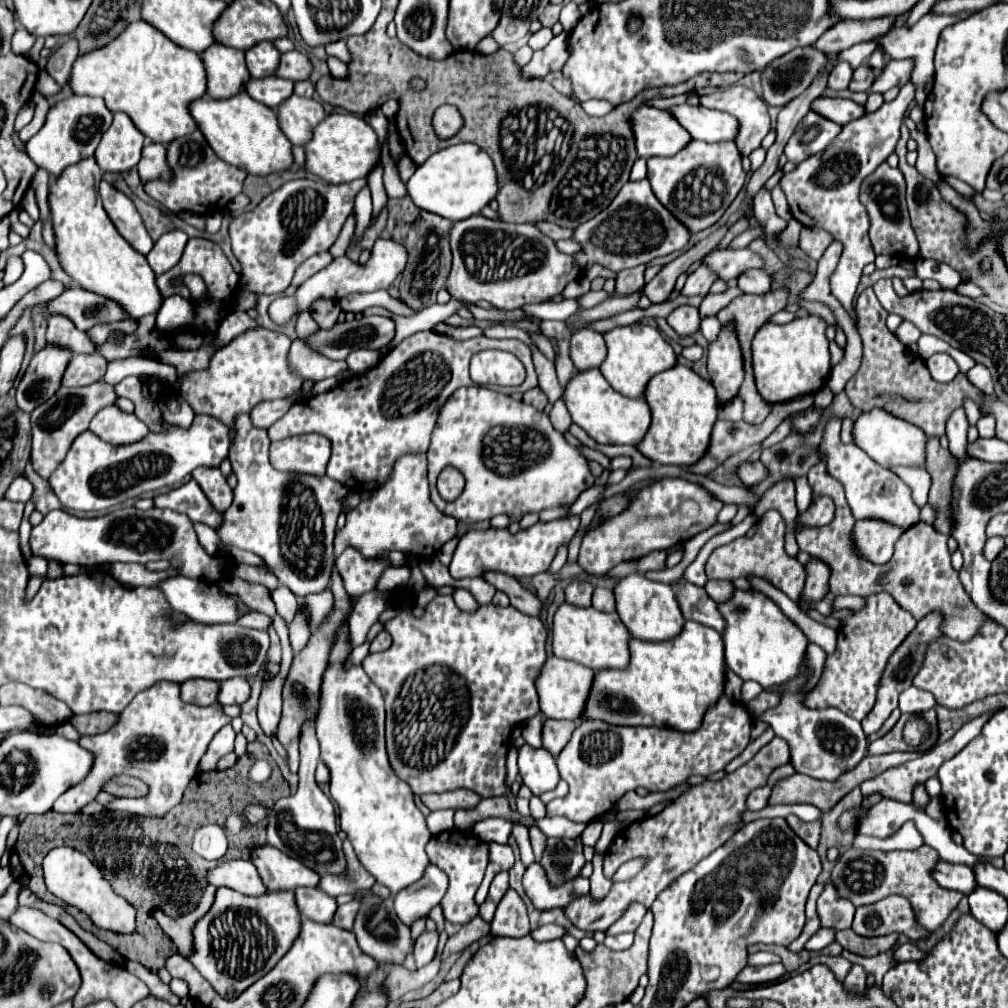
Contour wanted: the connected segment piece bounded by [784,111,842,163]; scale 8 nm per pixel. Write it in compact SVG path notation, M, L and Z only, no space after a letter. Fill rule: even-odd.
M808 113L796 127L794 135L788 139L784 147L784 155L788 161L800 163L808 159L810 155L816 155L826 149L826 145L842 131L840 125L830 123L828 119L822 119L816 113Z

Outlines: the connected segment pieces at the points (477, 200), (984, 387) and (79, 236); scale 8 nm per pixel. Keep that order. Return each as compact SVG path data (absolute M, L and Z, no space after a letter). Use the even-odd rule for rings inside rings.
M474 143L452 145L430 155L422 165L418 165L416 173L408 179L406 189L416 207L446 217L450 221L460 221L478 215L480 209L486 207L498 193L492 159Z
M974 365L970 371L968 371L968 381L978 387L980 391L984 393L994 393L994 383L992 383L992 377L990 377L990 371L984 367L984 365Z
M90 157L66 167L66 171L62 171L62 175L58 175L50 185L48 205L56 237L58 263L80 287L122 303L130 317L138 319L148 313L158 313L162 297L154 281L156 275L146 257L134 251L110 223L110 217L98 197L100 179L102 171L96 165L96 159Z

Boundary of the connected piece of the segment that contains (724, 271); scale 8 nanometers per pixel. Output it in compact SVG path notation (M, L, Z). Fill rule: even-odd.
M726 247L726 249L714 251L714 253L710 253L706 257L704 263L714 267L714 271L724 281L738 279L748 269L762 269L764 267L764 259L758 253L750 251L748 247L746 249L730 249L730 247Z

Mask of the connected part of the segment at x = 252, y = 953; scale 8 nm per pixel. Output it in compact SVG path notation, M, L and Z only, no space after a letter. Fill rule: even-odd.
M218 887L212 907L192 927L194 951L186 959L210 981L210 985L222 997L234 999L278 963L278 959L290 949L290 943L298 937L298 931L300 913L294 903L294 891L266 891L260 897L246 897L228 887ZM238 907L242 907L242 925L238 925L238 911L234 911ZM211 924L214 931L222 931L222 935L210 933ZM210 935L214 939L214 951Z

